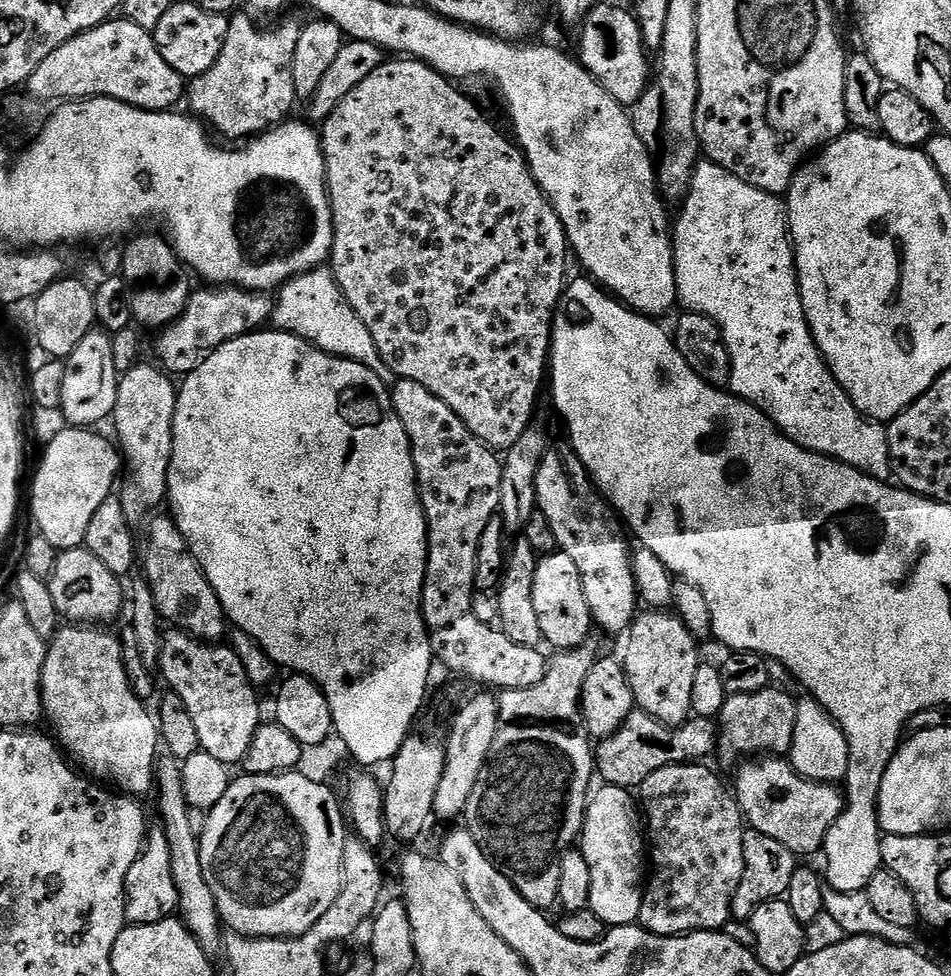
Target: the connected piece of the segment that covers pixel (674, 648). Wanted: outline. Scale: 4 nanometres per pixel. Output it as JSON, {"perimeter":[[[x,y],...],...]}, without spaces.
{"perimeter":[[[644,610],[632,621],[632,626],[628,629],[624,642],[622,663],[626,678],[630,682],[635,707],[641,712],[650,714],[670,728],[677,728],[679,724],[687,722],[692,716],[690,694],[693,693],[694,674],[698,674],[698,666],[702,663],[702,656],[696,649],[698,647],[696,637],[690,634],[690,630],[681,622],[679,616],[671,611]]]}

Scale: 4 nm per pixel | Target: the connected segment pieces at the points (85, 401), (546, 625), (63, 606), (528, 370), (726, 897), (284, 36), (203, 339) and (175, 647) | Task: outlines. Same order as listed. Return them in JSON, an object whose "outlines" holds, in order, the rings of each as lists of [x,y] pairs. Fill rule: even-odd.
{"outlines":[[[[93,330],[74,346],[74,350],[64,360],[64,378],[62,380],[62,402],[59,411],[69,425],[74,428],[92,428],[100,426],[112,415],[118,402],[118,386],[122,373],[114,366],[114,346],[112,336],[103,330]]],[[[562,551],[541,555],[534,570],[534,614],[538,614],[538,626],[542,626],[543,643],[549,644],[552,650],[569,652],[571,648],[583,648],[589,643],[588,635],[594,632],[594,621],[590,602],[586,602],[586,590],[582,590],[582,574],[570,554]]],[[[83,546],[65,548],[57,555],[56,565],[51,576],[47,577],[50,594],[54,598],[54,606],[61,617],[72,622],[104,622],[112,620],[120,612],[120,607],[126,604],[126,588],[122,585],[121,577],[106,570],[103,562],[98,562],[94,554]]],[[[392,58],[380,64],[378,70],[374,70],[374,74],[370,74],[370,78],[362,78],[362,82],[358,82],[358,86],[354,86],[354,90],[350,90],[350,94],[346,94],[346,98],[342,98],[342,102],[338,102],[338,106],[328,115],[328,119],[323,121],[322,143],[324,146],[324,161],[326,162],[326,178],[328,179],[328,197],[332,203],[332,217],[334,218],[334,242],[332,243],[330,270],[338,282],[346,302],[350,302],[354,314],[358,314],[358,318],[362,318],[366,330],[370,330],[370,338],[374,338],[374,346],[378,346],[378,354],[382,358],[382,362],[386,362],[386,366],[390,366],[393,374],[401,380],[418,382],[422,386],[426,386],[426,390],[430,390],[430,394],[442,398],[442,402],[446,402],[446,406],[450,406],[450,410],[454,410],[454,414],[458,414],[458,418],[462,418],[462,422],[466,422],[466,426],[481,442],[487,444],[493,450],[507,450],[518,442],[518,438],[521,438],[523,432],[533,423],[532,415],[536,412],[536,399],[540,396],[540,387],[543,384],[545,387],[546,384],[546,373],[550,368],[550,353],[552,351],[552,322],[558,315],[560,297],[564,295],[566,281],[569,279],[568,256],[570,260],[570,249],[568,247],[568,236],[564,233],[562,222],[558,218],[554,206],[545,196],[538,182],[533,178],[530,169],[528,169],[528,162],[524,158],[524,153],[509,137],[508,141],[480,113],[479,106],[470,97],[463,96],[456,88],[459,87],[449,80],[447,76],[443,76],[440,72],[435,72],[431,66],[423,64],[421,60],[415,58]]],[[[700,762],[666,766],[662,770],[654,770],[654,774],[650,774],[650,778],[646,778],[646,782],[642,782],[638,789],[638,800],[642,805],[643,819],[646,821],[646,840],[650,845],[650,875],[646,880],[638,923],[647,932],[653,932],[659,936],[687,936],[689,932],[719,932],[725,927],[724,923],[727,920],[733,919],[732,899],[738,890],[738,882],[742,882],[742,874],[744,873],[746,821],[744,813],[740,811],[740,806],[736,803],[735,795],[730,791],[729,785],[727,788],[710,769],[704,767],[708,766]]],[[[235,16],[229,19],[222,54],[218,54],[210,70],[191,77],[186,100],[209,129],[217,128],[232,140],[228,142],[244,142],[285,123],[290,116],[288,111],[298,103],[292,63],[301,25],[288,20],[273,28],[259,28],[248,16]]],[[[204,286],[201,292],[200,289],[193,291],[186,310],[170,325],[172,336],[162,337],[156,348],[159,367],[176,378],[190,375],[218,350],[218,346],[263,329],[272,319],[273,303],[271,295],[249,292],[246,288]]],[[[168,630],[163,633],[158,672],[175,692],[182,705],[188,704],[186,715],[194,718],[198,729],[200,751],[218,758],[229,766],[239,765],[254,742],[254,734],[262,723],[260,700],[256,697],[254,681],[246,676],[242,661],[232,647],[220,642],[195,639],[187,632]]]]}

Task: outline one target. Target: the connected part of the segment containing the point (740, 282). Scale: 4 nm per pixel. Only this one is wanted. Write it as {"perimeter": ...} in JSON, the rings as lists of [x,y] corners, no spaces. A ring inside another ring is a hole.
{"perimeter":[[[700,162],[696,165],[695,172],[692,173],[692,185],[688,188],[688,194],[682,201],[684,209],[680,212],[680,217],[674,220],[674,251],[676,254],[676,294],[681,305],[685,309],[706,314],[712,317],[722,330],[724,341],[728,347],[728,353],[732,359],[732,379],[730,381],[730,391],[732,395],[739,396],[747,404],[753,404],[758,410],[762,410],[776,424],[776,427],[788,436],[798,446],[802,446],[807,452],[816,452],[820,456],[829,456],[831,460],[842,462],[851,468],[857,468],[859,472],[873,476],[876,480],[887,481],[892,476],[892,466],[888,463],[890,446],[888,445],[888,430],[883,423],[869,420],[863,416],[850,402],[846,390],[834,378],[834,374],[829,370],[828,363],[820,353],[820,348],[816,344],[816,339],[812,337],[812,331],[808,325],[808,319],[802,306],[800,297],[800,283],[796,277],[796,250],[792,246],[790,235],[790,225],[788,222],[788,209],[785,201],[779,196],[772,196],[766,190],[758,190],[742,178],[730,174],[722,166],[711,162]]]}

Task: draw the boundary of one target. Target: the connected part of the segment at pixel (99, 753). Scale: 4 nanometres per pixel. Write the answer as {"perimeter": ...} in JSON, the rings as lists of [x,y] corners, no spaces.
{"perimeter":[[[100,626],[68,627],[72,628],[61,627],[52,637],[40,675],[40,693],[44,699],[47,719],[52,719],[57,732],[55,735],[63,751],[81,769],[92,768],[91,775],[97,781],[133,798],[144,798],[144,795],[154,788],[155,763],[158,759],[156,724],[152,721],[151,714],[144,709],[147,708],[145,701],[139,700],[130,686],[124,669],[120,641],[115,635],[103,632],[100,629],[103,627]]]}

